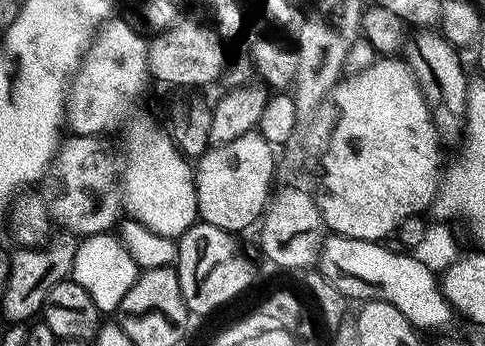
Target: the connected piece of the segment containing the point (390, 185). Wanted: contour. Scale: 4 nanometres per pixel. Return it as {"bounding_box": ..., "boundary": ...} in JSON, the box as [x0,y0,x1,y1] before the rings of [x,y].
{"bounding_box":[317,57,445,241],"boundary":[[[379,57],[376,62],[365,69],[364,72],[356,75],[347,75],[336,83],[329,96],[329,107],[335,110],[335,120],[331,123],[331,128],[327,131],[327,136],[323,139],[323,148],[319,151],[319,191],[317,190],[317,202],[319,212],[323,214],[324,224],[334,234],[353,237],[354,239],[364,239],[365,241],[383,241],[386,235],[394,236],[399,230],[401,221],[405,217],[423,215],[424,212],[434,204],[435,196],[439,194],[439,185],[445,170],[444,152],[441,150],[440,139],[435,131],[434,121],[431,118],[431,110],[427,107],[426,98],[422,95],[419,82],[410,67],[399,57]]]}

